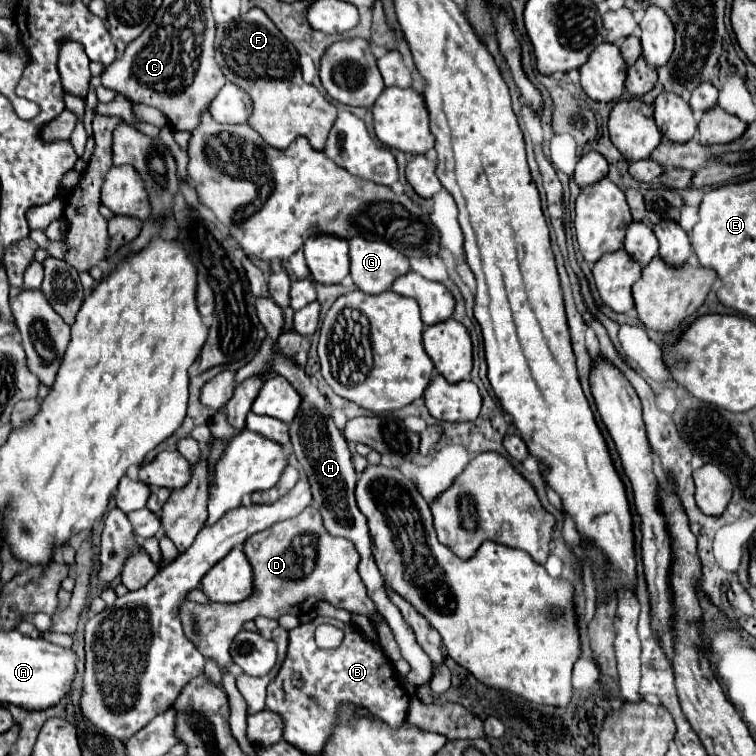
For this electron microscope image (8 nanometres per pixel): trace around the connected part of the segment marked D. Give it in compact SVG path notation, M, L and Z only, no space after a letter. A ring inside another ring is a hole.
M309 505L295 519L275 523L267 531L251 535L243 545L245 555L253 567L253 593L237 603L193 603L183 601L179 607L179 619L185 629L185 637L197 647L205 659L213 659L221 671L231 669L229 645L241 631L245 621L257 615L279 619L285 613L303 615L311 611L319 601L327 601L333 607L349 613L371 615L377 613L375 605L365 593L365 583L357 573L359 553L349 539L333 537L325 531L319 511Z

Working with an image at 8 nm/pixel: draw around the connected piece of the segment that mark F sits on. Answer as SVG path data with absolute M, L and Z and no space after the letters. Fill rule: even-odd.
M253 7L239 19L217 27L215 61L231 83L251 95L253 111L247 123L263 135L265 143L275 149L285 149L295 137L303 135L313 149L323 149L337 109L313 85L303 81L297 49L263 9Z

